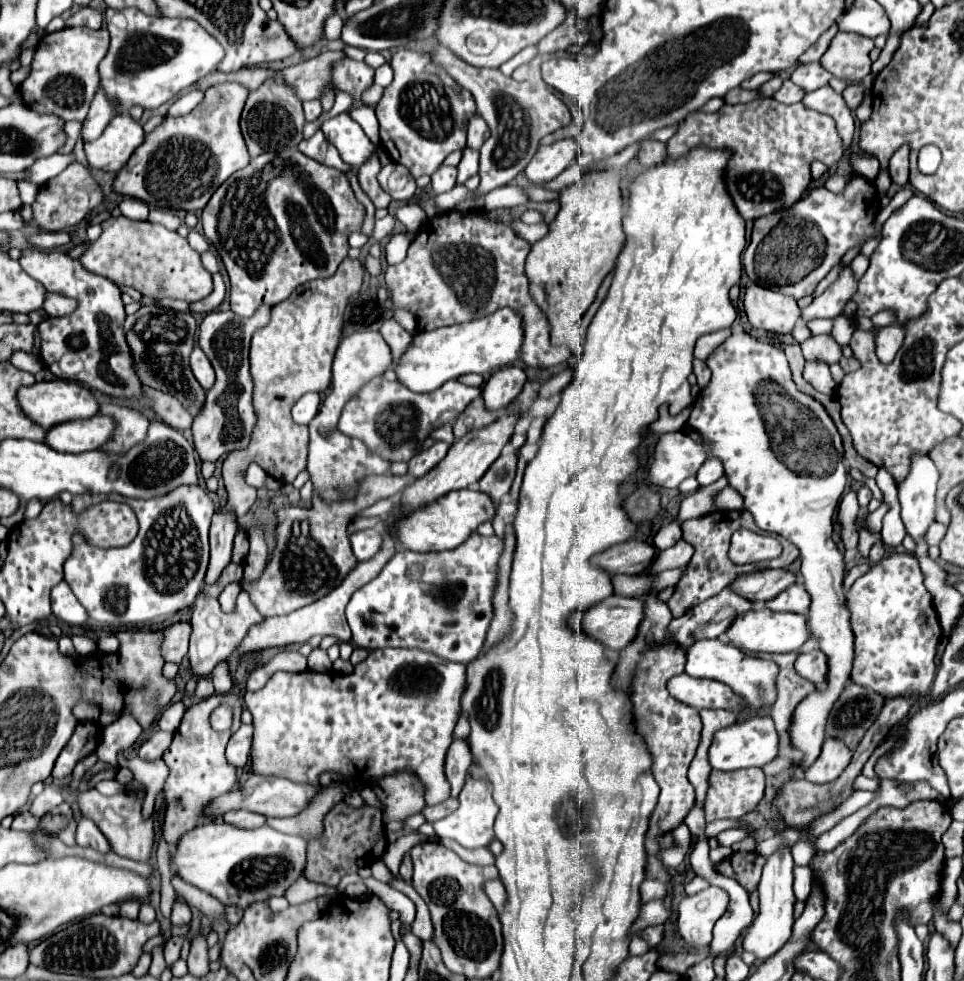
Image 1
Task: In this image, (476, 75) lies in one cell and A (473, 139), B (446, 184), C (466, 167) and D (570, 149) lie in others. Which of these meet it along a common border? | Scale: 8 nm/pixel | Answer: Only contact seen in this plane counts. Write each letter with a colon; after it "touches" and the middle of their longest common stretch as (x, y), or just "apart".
A: touches (488, 127)
B: touches (446, 191)
C: touches (479, 161)
D: touches (530, 160)

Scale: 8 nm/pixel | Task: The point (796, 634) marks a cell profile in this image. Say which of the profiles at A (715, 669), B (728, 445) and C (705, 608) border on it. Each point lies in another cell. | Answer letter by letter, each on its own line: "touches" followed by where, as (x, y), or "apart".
A: touches (741, 649)
B: touches (808, 625)
C: touches (740, 615)

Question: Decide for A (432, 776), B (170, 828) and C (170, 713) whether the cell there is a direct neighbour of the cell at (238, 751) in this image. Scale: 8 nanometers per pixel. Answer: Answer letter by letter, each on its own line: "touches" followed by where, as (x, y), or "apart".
A: touches (252, 744)
B: touches (226, 748)
C: apart

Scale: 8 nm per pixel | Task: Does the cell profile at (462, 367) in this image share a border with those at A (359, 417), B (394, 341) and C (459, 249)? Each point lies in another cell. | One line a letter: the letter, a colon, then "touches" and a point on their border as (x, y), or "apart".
A: touches (424, 392)
B: touches (404, 352)
C: touches (487, 315)

